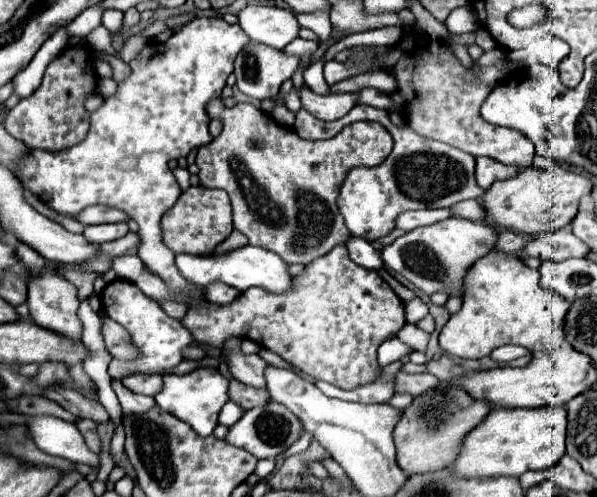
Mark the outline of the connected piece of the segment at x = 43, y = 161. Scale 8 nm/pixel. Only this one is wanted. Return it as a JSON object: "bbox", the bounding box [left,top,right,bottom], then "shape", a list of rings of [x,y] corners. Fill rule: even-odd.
{"bbox":[17,18,247,306],"shape":[[[195,18],[195,20],[191,20],[189,24],[185,24],[179,32],[173,32],[173,36],[167,40],[167,42],[149,42],[145,48],[143,48],[143,52],[135,58],[135,60],[131,60],[131,76],[125,80],[125,82],[121,82],[119,84],[119,88],[117,88],[117,92],[113,94],[113,96],[109,96],[109,98],[105,98],[105,102],[103,102],[103,106],[99,108],[99,110],[95,110],[93,114],[91,114],[91,128],[89,128],[89,134],[85,136],[85,140],[83,142],[79,142],[79,144],[75,144],[75,146],[71,146],[71,148],[65,148],[65,150],[59,150],[59,152],[49,152],[49,150],[37,150],[37,148],[31,148],[29,152],[27,152],[27,156],[21,156],[19,160],[17,160],[17,178],[21,180],[21,184],[31,192],[31,194],[35,194],[41,202],[45,202],[51,210],[55,210],[55,212],[59,212],[59,214],[63,214],[63,216],[69,216],[69,218],[77,218],[79,214],[81,214],[81,210],[85,210],[87,206],[95,206],[95,204],[103,204],[103,206],[111,206],[111,208],[121,208],[121,210],[125,210],[125,212],[129,212],[129,218],[131,220],[137,220],[137,224],[139,224],[139,236],[141,236],[141,246],[139,246],[139,252],[137,252],[138,256],[143,258],[143,262],[145,262],[145,266],[151,270],[151,272],[157,272],[157,276],[161,276],[163,280],[165,280],[165,284],[169,286],[169,290],[173,290],[173,292],[177,292],[177,296],[179,296],[179,300],[185,304],[185,306],[189,306],[189,302],[191,302],[191,292],[197,288],[193,282],[189,282],[189,280],[185,280],[183,276],[181,276],[181,272],[177,272],[177,266],[175,266],[175,262],[173,262],[173,258],[175,258],[175,254],[169,250],[169,248],[165,248],[163,246],[163,242],[161,242],[161,226],[159,226],[159,220],[161,220],[161,216],[165,214],[165,208],[171,208],[175,202],[177,202],[177,198],[181,196],[181,188],[177,190],[177,180],[175,180],[175,176],[173,176],[173,172],[169,170],[169,160],[177,160],[179,156],[187,156],[189,152],[191,152],[191,148],[197,148],[197,146],[203,146],[203,144],[209,144],[211,142],[211,136],[209,136],[209,116],[207,116],[207,112],[205,112],[205,104],[211,100],[211,98],[217,98],[217,96],[221,96],[221,90],[223,90],[223,86],[225,86],[225,80],[227,80],[227,76],[233,72],[233,60],[235,60],[235,56],[237,56],[237,52],[247,44],[247,36],[245,36],[245,32],[241,30],[241,26],[239,24],[227,24],[223,18]]]}

